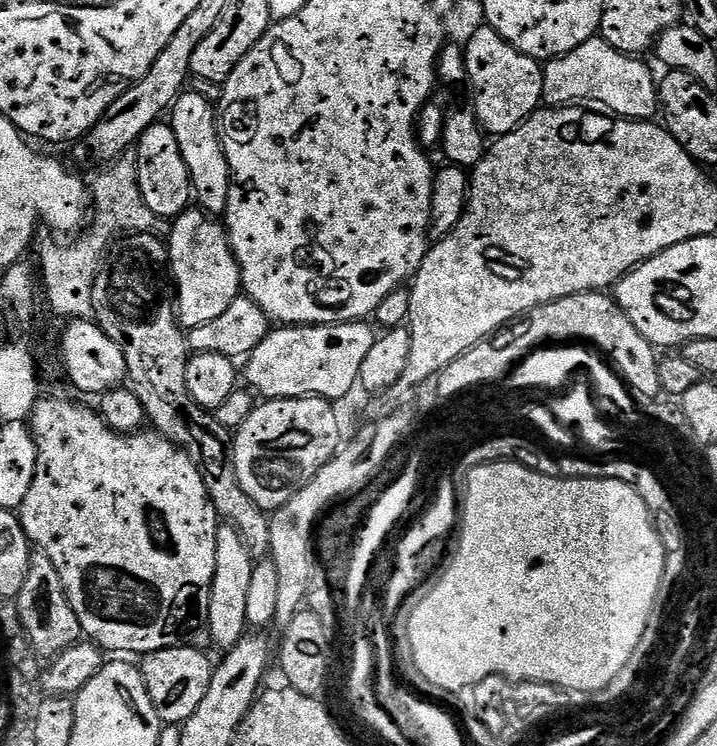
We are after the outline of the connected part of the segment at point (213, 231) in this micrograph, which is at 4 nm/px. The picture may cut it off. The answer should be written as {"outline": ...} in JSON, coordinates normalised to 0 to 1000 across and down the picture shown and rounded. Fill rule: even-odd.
{"outline":[[[279,282],[255,284],[238,296],[232,331],[237,370],[245,390],[245,426],[252,441],[287,437],[287,432],[310,422],[321,405],[336,395],[335,358],[318,327],[318,312],[311,299],[291,292]]]}

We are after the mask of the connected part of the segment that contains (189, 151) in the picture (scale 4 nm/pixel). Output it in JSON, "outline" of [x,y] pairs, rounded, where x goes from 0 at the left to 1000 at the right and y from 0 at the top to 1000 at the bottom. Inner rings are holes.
{"outline":[[[266,121],[252,123],[237,146],[237,165],[243,185],[248,185],[248,201],[254,201],[254,217],[259,217],[259,228],[268,240],[272,272],[296,292],[311,291],[324,248],[324,235],[301,173],[301,151],[297,135],[294,139],[287,130]]]}

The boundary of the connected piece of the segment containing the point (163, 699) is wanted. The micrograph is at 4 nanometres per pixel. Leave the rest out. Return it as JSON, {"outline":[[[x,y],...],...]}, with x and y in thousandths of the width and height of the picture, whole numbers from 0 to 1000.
{"outline":[[[273,866],[233,869],[219,874],[208,874],[197,883],[201,886],[194,886],[192,894],[201,910],[201,918],[209,930],[209,941],[220,957],[225,972],[250,971],[254,973],[262,966],[265,957],[271,957],[271,952],[276,952],[278,944],[282,942],[282,936],[287,936],[287,925],[293,925],[298,890],[297,886],[290,886],[287,875],[278,874],[276,870],[278,867]]]}

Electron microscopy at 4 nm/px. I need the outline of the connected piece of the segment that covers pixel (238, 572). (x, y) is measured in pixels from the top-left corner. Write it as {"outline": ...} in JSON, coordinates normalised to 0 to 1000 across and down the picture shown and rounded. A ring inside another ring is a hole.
{"outline":[[[308,701],[301,709],[298,727],[298,780],[293,786],[293,812],[290,814],[289,851],[296,853],[307,871],[325,869],[343,851],[347,840],[343,828],[343,800],[349,791],[349,769],[354,760],[354,747],[340,723],[318,702]]]}

